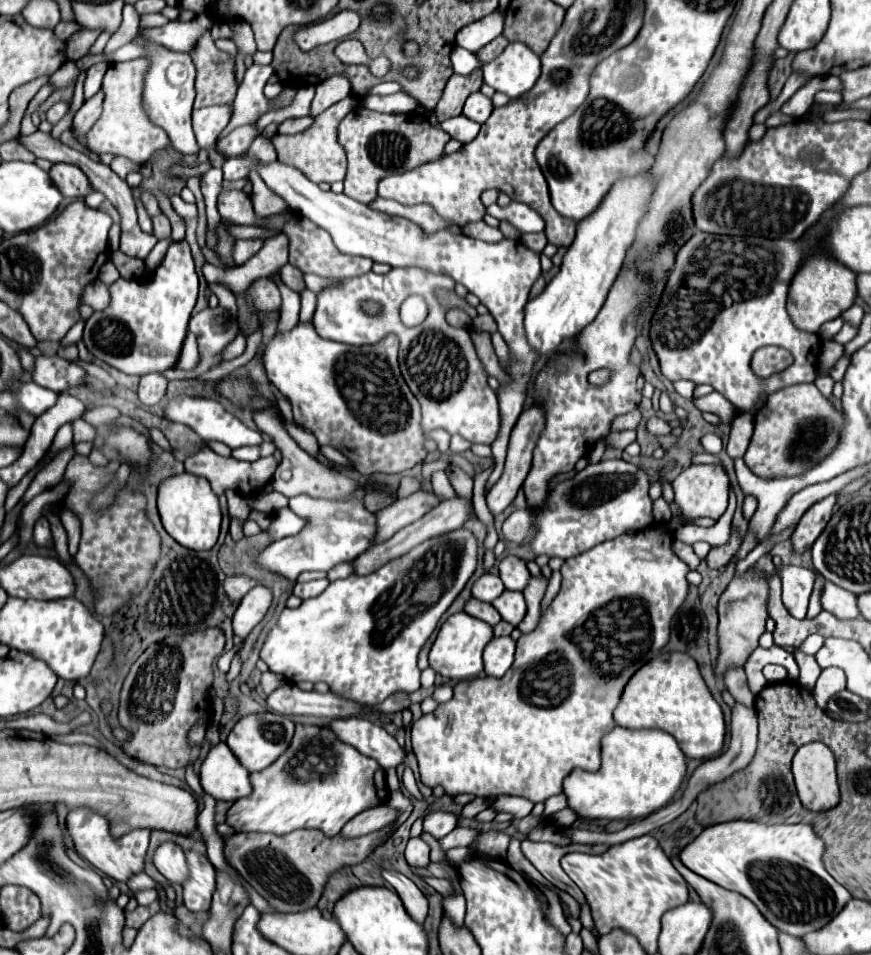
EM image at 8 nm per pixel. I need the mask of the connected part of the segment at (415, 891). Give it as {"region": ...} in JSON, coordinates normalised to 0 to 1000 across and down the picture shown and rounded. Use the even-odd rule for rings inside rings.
{"region":[[[441,910],[439,918],[455,931],[455,935],[459,937],[466,956],[478,964],[478,966],[487,966],[489,958],[491,958],[491,943],[487,939],[487,935],[462,914],[450,912],[450,910]]]}

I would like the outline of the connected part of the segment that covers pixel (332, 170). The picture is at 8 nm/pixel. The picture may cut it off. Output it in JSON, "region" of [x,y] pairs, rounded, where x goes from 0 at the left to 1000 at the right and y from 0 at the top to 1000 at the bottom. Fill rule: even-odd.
{"region":[[[400,99],[400,104],[388,106],[386,110],[377,112],[372,118],[361,123],[361,129],[351,137],[340,139],[340,141],[321,141],[321,139],[317,139],[310,148],[317,154],[319,169],[344,177],[361,192],[393,190],[395,183],[397,183],[397,160],[395,160],[395,156],[390,156],[386,137],[388,137],[390,127],[406,114],[409,108],[411,108],[411,104],[406,99]]]}

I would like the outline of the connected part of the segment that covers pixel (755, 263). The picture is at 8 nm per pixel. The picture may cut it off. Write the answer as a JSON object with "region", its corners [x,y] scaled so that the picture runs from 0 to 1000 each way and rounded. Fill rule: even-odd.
{"region":[[[815,244],[794,246],[794,250],[790,250],[790,254],[781,259],[774,282],[767,288],[765,301],[746,334],[746,357],[758,378],[760,393],[769,399],[790,397],[799,403],[813,401],[850,430],[866,428],[877,414],[884,414],[893,407],[914,401],[932,401],[937,397],[941,353],[909,342],[909,336],[902,328],[902,307],[907,294],[928,269],[928,265],[930,261],[921,250],[889,252],[873,248],[836,248]],[[877,361],[893,361],[905,365],[912,372],[912,382],[891,393],[884,393],[882,397],[868,395],[861,386],[861,374],[870,363]]]}

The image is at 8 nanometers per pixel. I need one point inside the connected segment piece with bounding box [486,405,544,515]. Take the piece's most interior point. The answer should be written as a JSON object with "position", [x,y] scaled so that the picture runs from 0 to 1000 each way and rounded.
{"position":[610,442]}

